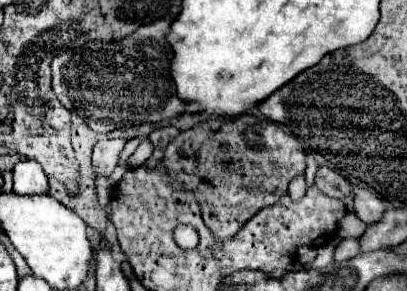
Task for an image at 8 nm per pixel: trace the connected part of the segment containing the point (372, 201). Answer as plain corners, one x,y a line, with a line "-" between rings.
352,186
352,192
354,192
354,212
362,222
374,224
376,220
382,218
384,204
380,198
374,198
370,190
358,186

